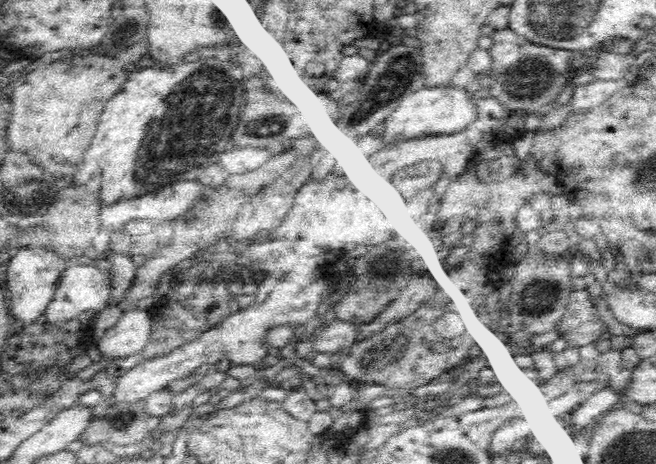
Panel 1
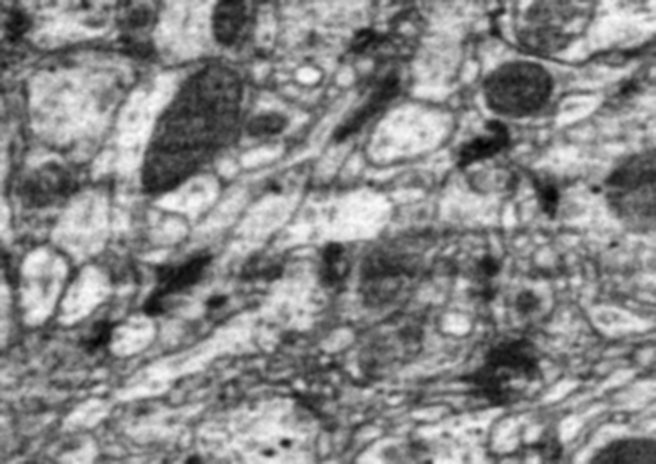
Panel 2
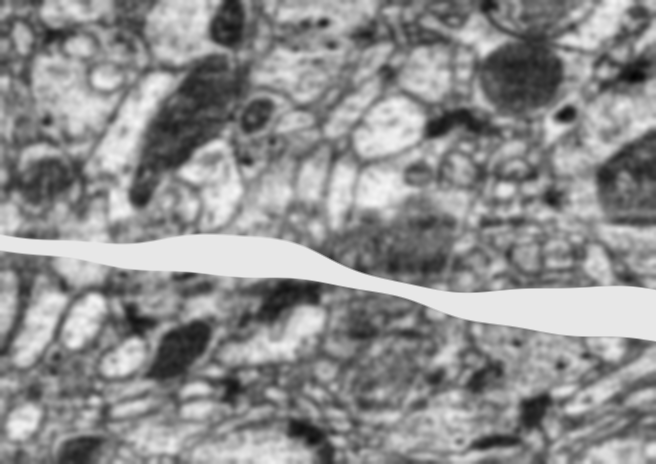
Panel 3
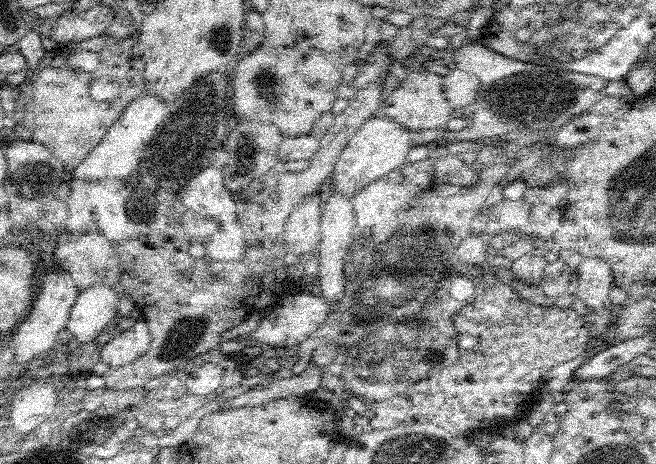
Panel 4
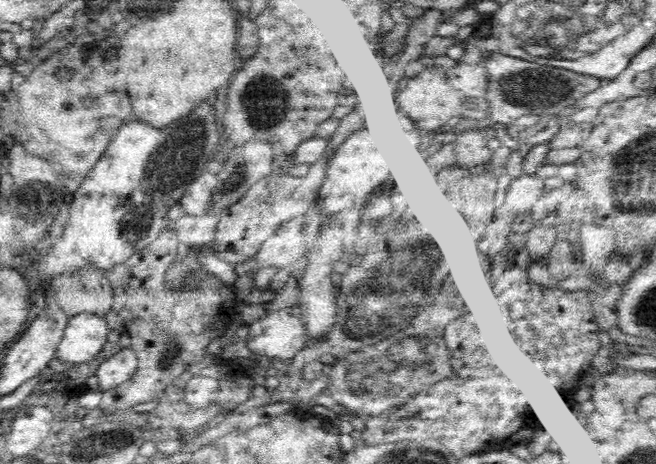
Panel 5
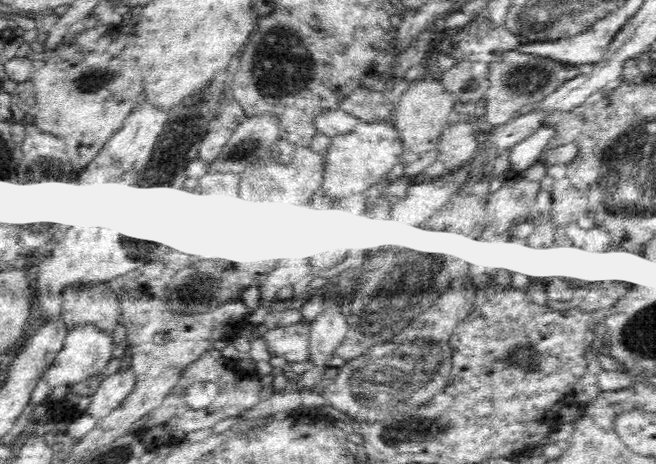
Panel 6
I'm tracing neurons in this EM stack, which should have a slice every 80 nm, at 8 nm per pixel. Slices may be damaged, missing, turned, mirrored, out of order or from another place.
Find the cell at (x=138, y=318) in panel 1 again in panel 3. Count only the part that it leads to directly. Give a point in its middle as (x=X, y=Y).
(x=129, y=354)

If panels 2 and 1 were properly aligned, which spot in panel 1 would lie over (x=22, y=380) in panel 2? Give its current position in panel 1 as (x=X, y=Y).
(x=8, y=390)

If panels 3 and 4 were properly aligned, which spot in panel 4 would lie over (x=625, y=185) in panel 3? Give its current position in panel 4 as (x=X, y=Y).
(x=638, y=191)

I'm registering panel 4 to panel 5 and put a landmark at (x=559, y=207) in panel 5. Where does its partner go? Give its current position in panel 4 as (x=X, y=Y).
(x=551, y=234)

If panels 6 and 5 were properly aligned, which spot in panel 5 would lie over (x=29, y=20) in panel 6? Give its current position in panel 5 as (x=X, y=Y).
(x=10, y=34)

